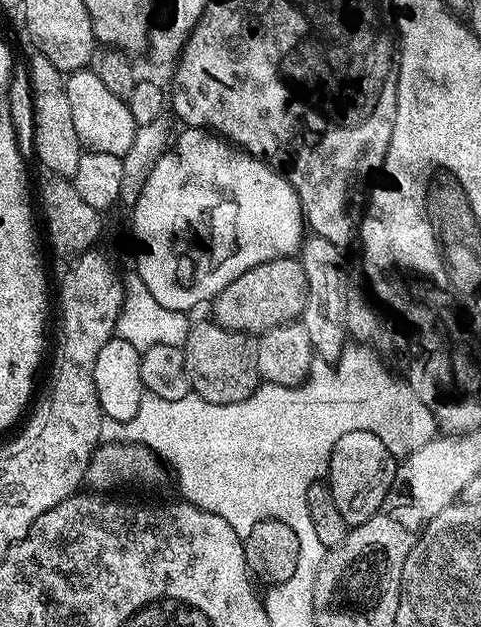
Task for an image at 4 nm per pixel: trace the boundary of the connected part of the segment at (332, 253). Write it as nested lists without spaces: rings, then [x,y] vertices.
[[[311,234],[304,239],[297,259],[303,264],[307,279],[307,301],[301,317],[305,330],[309,330],[309,342],[313,342],[316,357],[334,362],[346,350],[347,335],[347,298],[349,288],[343,285],[343,252],[340,245],[325,238]]]

